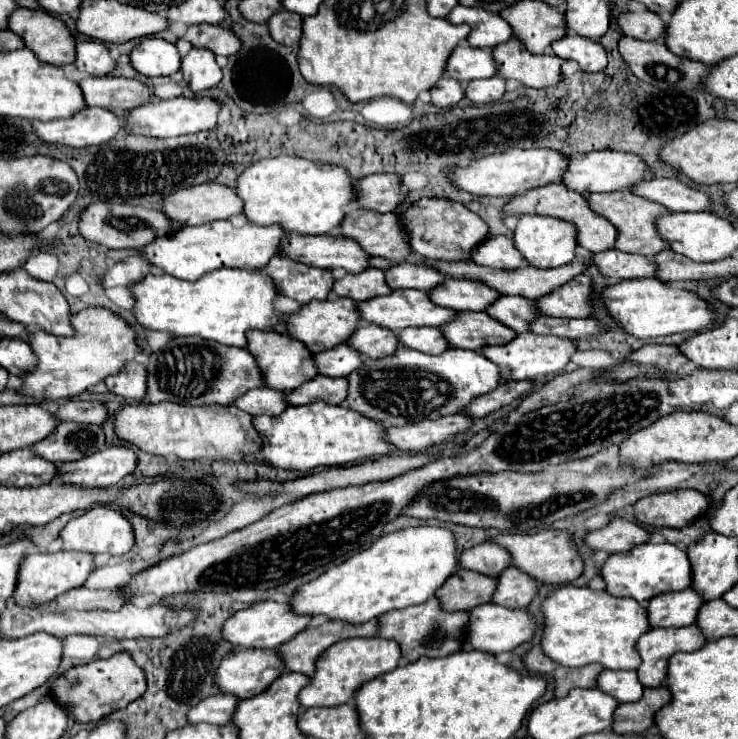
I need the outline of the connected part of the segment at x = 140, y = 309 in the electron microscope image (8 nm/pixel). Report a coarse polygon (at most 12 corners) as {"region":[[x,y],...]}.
{"region":[[266,274],[130,284],[150,330],[246,346],[280,322]]}

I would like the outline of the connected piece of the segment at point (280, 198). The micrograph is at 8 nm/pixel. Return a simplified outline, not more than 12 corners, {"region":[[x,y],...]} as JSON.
{"region":[[264,158],[236,180],[242,214],[330,234],[356,200],[340,166]]}

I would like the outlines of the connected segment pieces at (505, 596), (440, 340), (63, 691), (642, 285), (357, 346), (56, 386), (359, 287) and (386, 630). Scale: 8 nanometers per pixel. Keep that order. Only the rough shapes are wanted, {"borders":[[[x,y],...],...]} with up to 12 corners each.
{"borders":[[[518,568],[498,576],[494,602],[526,608],[542,582]],[[412,328],[398,334],[398,342],[424,354],[448,348],[438,328]],[[128,652],[52,682],[72,720],[98,722],[146,692]],[[658,278],[602,292],[608,314],[642,340],[708,328],[714,312]],[[358,326],[346,344],[362,356],[384,358],[398,348],[392,330]],[[114,312],[72,316],[74,336],[28,334],[18,394],[86,392],[140,352]],[[382,270],[346,274],[332,286],[338,296],[364,302],[390,294]],[[424,604],[380,616],[404,660],[466,648],[468,612]]]}

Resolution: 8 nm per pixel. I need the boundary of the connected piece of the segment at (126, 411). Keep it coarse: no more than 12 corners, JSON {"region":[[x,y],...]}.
{"region":[[126,404],[116,436],[182,460],[240,458],[260,440],[236,406]]}

